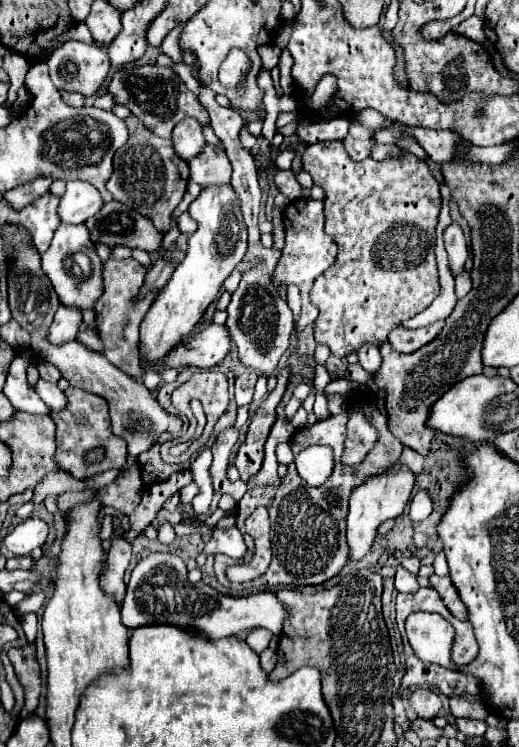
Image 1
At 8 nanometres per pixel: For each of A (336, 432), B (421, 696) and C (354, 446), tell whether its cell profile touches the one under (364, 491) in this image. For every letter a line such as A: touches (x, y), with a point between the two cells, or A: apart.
A: touches (348, 505)
B: apart
C: apart

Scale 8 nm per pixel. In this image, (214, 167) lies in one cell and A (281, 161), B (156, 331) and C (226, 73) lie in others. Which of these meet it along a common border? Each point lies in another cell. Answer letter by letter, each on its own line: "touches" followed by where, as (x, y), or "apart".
A: apart
B: touches (216, 183)
C: apart

